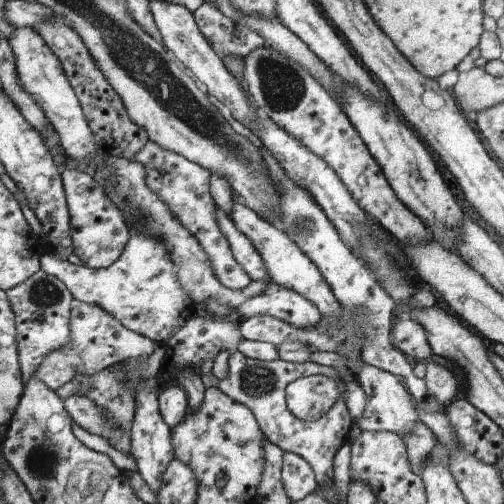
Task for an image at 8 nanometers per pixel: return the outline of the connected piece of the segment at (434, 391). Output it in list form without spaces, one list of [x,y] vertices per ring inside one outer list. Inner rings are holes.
[[[428,360],[426,364],[426,388],[428,394],[434,396],[442,405],[450,404],[456,400],[458,394],[459,381],[456,379],[454,372],[446,366],[442,366]]]

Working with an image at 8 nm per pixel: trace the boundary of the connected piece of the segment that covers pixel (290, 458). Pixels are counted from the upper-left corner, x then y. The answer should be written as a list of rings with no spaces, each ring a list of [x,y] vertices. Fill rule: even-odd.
[[[283,452],[282,484],[291,501],[300,501],[314,493],[316,486],[315,474],[308,462],[290,452]]]

